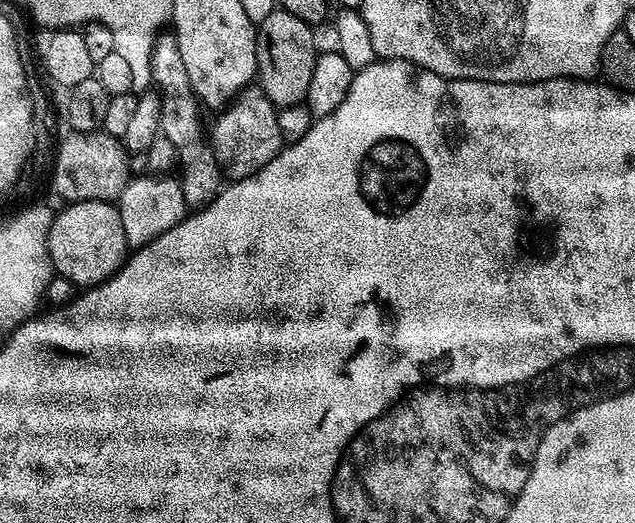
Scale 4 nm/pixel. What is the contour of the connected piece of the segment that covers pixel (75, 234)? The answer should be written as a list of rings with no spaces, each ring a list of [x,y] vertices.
[[[76,200],[66,207],[60,216],[58,213],[51,221],[47,239],[51,267],[75,286],[102,284],[118,272],[129,255],[129,245],[121,226],[118,207],[105,200]]]

